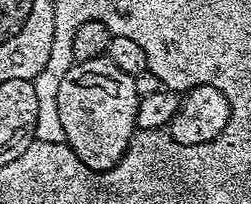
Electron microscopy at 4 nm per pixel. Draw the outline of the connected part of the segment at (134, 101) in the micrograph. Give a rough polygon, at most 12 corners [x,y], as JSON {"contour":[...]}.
{"contour":[[106,56],[58,88],[65,145],[94,171],[136,132],[134,76]]}

